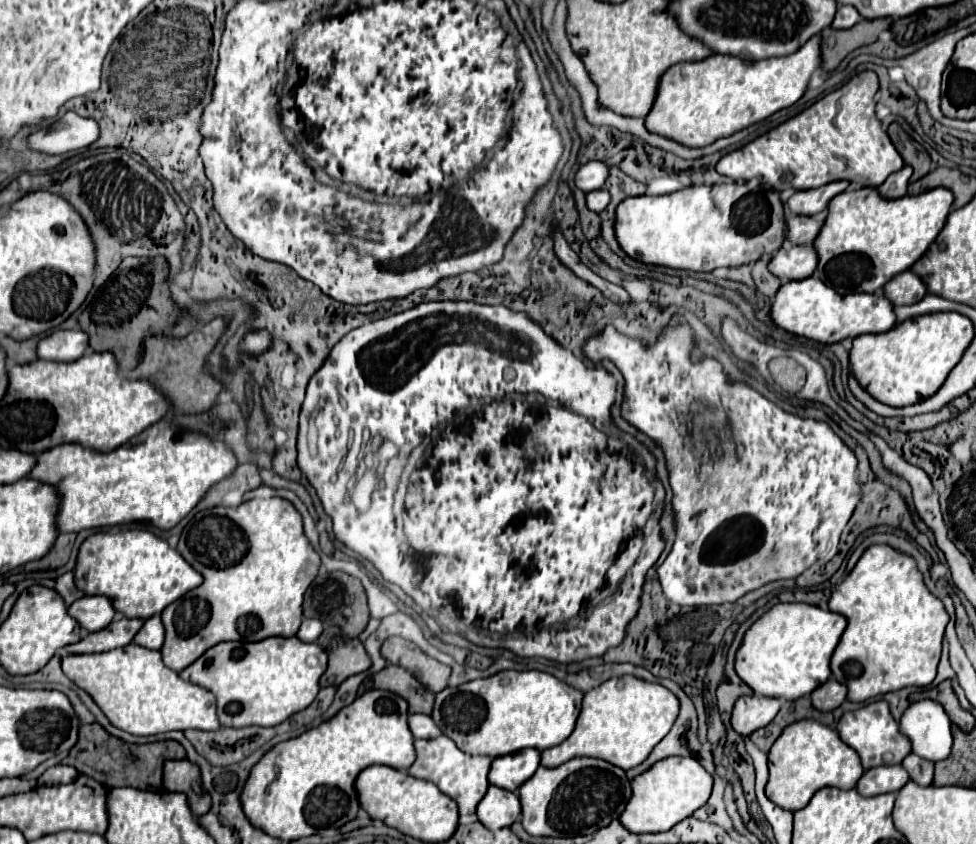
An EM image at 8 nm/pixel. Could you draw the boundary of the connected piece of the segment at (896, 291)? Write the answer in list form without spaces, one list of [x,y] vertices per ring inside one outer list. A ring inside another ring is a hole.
[[[904,271],[904,273],[896,275],[894,279],[890,279],[890,283],[886,283],[886,287],[882,291],[890,299],[890,303],[910,305],[926,295],[926,285],[912,271]]]

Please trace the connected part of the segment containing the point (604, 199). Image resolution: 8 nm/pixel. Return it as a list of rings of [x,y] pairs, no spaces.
[[[604,189],[586,193],[586,207],[588,207],[590,211],[594,211],[594,213],[600,213],[608,203],[610,203],[610,195],[608,195]]]

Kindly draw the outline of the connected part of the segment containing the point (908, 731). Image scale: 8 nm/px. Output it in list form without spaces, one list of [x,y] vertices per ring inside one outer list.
[[[924,699],[918,703],[912,703],[900,717],[900,729],[902,735],[906,735],[910,739],[912,745],[912,753],[922,755],[922,759],[930,759],[930,761],[942,761],[950,755],[950,747],[952,747],[952,723],[950,717],[946,715],[944,707],[936,701]]]

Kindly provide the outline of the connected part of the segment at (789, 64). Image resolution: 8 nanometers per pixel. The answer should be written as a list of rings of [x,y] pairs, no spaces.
[[[812,37],[796,53],[784,57],[742,61],[728,55],[710,55],[694,63],[676,63],[674,67],[662,73],[662,79],[658,81],[658,99],[654,101],[654,107],[650,107],[650,115],[644,117],[644,123],[646,127],[650,127],[650,131],[658,135],[668,135],[668,139],[674,139],[676,143],[682,143],[686,147],[702,147],[706,143],[714,143],[714,139],[734,135],[770,117],[772,113],[796,103],[804,95],[810,75],[820,67],[818,59],[820,59],[820,37]]]

